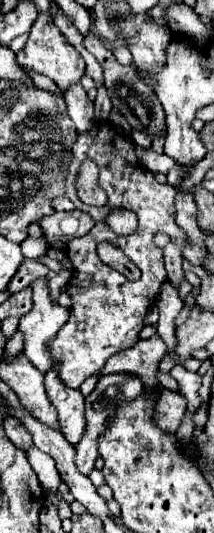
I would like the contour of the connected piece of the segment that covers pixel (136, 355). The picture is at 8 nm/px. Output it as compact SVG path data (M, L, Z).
M158 334L152 338L140 339L136 342L136 348L130 348L112 356L112 360L108 360L108 364L100 370L100 376L110 372L136 370L136 374L142 376L147 392L159 390L161 386L156 374L160 360L166 356L166 352L168 352L166 344Z

